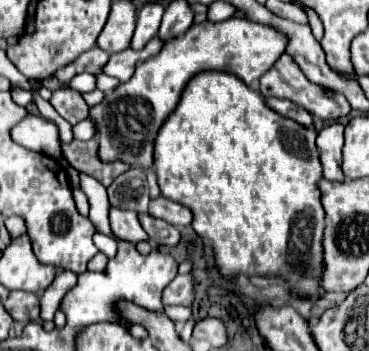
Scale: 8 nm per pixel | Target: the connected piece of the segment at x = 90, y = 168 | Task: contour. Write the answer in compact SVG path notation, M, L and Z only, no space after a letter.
M72 140L70 144L60 142L60 146L62 146L62 156L70 162L70 166L74 166L80 172L90 174L92 178L96 178L104 186L110 186L116 176L120 176L122 172L128 170L128 164L102 162L98 158L98 144L96 144L96 140L90 140L90 142Z

